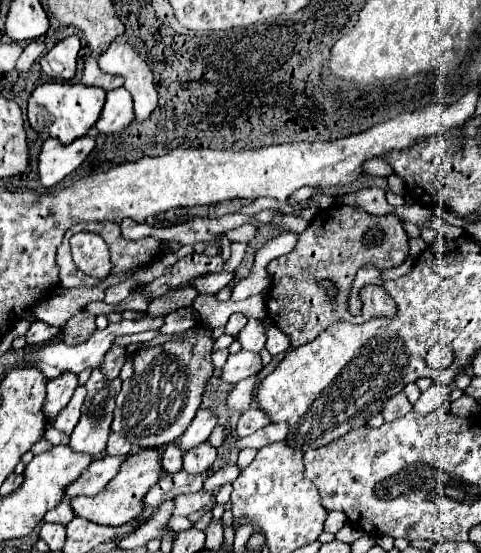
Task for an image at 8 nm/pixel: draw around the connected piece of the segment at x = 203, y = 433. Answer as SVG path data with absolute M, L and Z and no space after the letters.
M198 410L196 418L190 422L186 432L180 436L178 448L182 452L188 452L190 448L196 448L198 444L204 444L210 436L210 432L216 426L216 416L210 410Z

